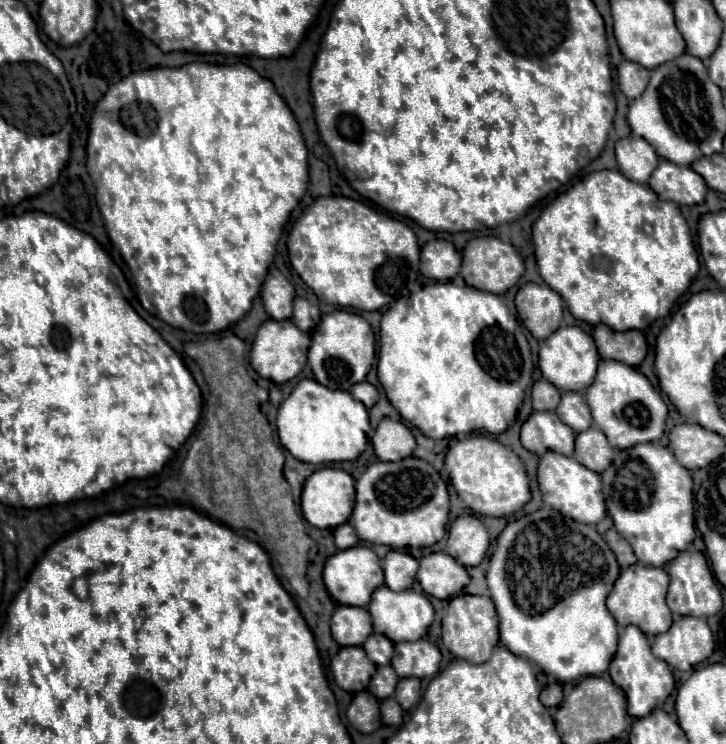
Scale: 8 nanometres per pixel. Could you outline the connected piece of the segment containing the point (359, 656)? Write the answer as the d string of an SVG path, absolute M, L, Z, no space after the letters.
M346 646L332 658L332 674L336 684L346 692L360 692L368 688L376 664L368 660L362 646Z

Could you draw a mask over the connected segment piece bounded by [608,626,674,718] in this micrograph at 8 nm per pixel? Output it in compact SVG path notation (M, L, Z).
M626 626L622 630L622 636L618 640L618 652L612 658L608 672L612 682L616 682L616 686L620 686L626 694L628 714L636 718L642 718L644 714L650 714L652 708L662 706L674 688L674 678L668 664L652 654L650 642L638 626Z

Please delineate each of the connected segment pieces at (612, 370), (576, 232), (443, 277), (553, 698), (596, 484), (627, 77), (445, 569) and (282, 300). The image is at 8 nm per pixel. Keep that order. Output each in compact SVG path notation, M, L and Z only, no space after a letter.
M600 360L594 382L584 390L594 424L606 434L614 448L628 448L640 442L658 442L664 434L668 408L648 378L632 366L616 360Z
M618 170L592 172L592 174L584 176L578 184L574 184L568 192L557 196L552 204L548 204L544 208L544 212L540 214L540 218L532 224L532 243L534 250L536 250L536 264L538 264L540 276L544 278L544 282L552 290L556 290L564 298L564 302L566 302L568 310L572 312L572 316L578 318L578 320L584 320L588 324L594 324L594 326L600 324L600 322L604 322L606 326L612 326L612 330L630 330L630 328L642 330L650 322L654 322L656 318L668 316L671 313L674 300L688 290L688 286L690 286L690 282L696 276L698 266L700 266L698 264L698 254L694 250L694 242L692 242L692 236L690 236L690 230L688 230L688 224L686 224L684 216L680 214L678 206L674 202L664 202L664 200L656 198L656 194L650 188L624 178L624 174L620 174Z
M436 238L426 242L420 256L420 272L426 278L446 282L454 278L460 270L460 252L452 242Z
M556 680L550 682L550 684L546 684L546 686L542 688L542 692L540 692L540 700L544 702L546 708L558 706L558 704L562 702L562 698L564 698L564 694L562 694L562 684L556 682Z
M548 450L544 456L540 456L538 486L540 486L542 500L546 506L552 506L554 510L558 510L560 514L568 518L576 518L576 522L596 524L606 516L600 476L588 470L586 466L582 466L580 462L576 462L574 458L568 458L554 450Z
M622 60L618 64L618 86L628 100L634 100L644 92L646 84L648 84L648 76L650 76L650 72L644 66L640 66L638 62Z
M432 552L420 558L416 578L426 594L440 600L456 596L470 582L466 568L446 552Z
M272 266L268 272L268 278L262 284L262 302L266 312L276 318L284 320L292 316L292 300L294 300L294 288L292 284L284 278L284 274Z

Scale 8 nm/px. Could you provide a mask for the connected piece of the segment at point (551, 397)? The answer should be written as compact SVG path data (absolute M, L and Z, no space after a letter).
M540 378L532 386L532 406L534 410L554 410L560 402L560 390L548 380Z

